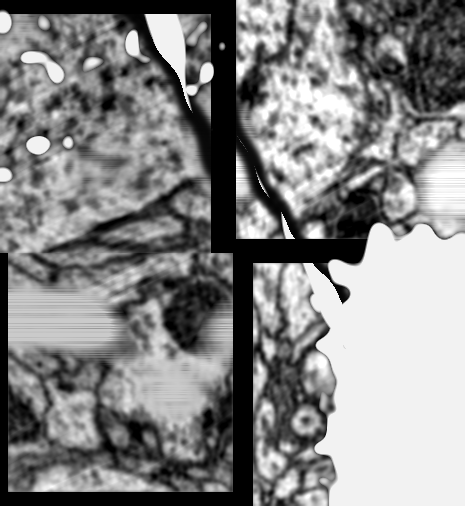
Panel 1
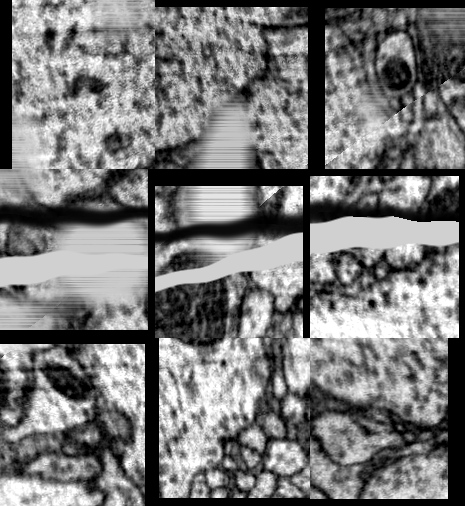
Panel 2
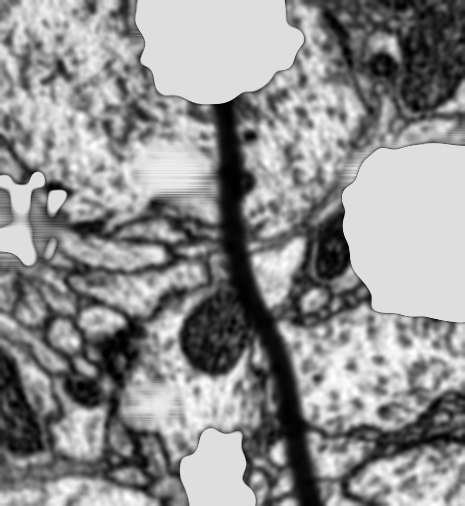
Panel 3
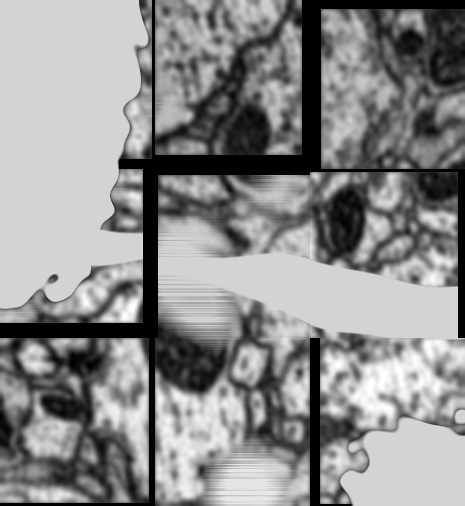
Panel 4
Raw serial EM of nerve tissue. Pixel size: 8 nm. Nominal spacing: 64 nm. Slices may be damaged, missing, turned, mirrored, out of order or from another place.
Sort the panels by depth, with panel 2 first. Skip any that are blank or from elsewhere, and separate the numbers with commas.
2, 4, 3, 1

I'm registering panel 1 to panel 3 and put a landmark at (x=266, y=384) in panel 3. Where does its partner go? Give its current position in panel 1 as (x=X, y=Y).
(x=258, y=402)

